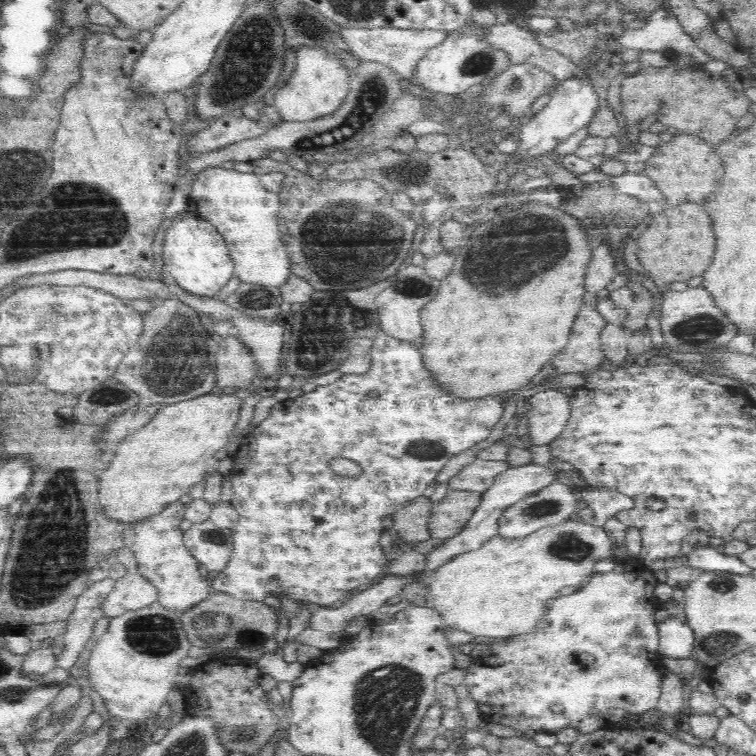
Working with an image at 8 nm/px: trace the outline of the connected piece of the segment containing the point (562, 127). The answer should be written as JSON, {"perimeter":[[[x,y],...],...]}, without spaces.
{"perimeter":[[[570,77],[560,81],[557,87],[550,91],[550,99],[547,105],[536,115],[532,115],[518,124],[519,138],[518,148],[512,154],[516,162],[523,162],[517,156],[537,157],[551,155],[553,148],[564,142],[568,136],[572,136],[576,130],[585,128],[592,122],[594,114],[599,110],[600,98],[594,90],[594,84],[590,77]]]}

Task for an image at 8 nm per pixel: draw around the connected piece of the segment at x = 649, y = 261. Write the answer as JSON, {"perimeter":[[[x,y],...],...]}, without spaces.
{"perimeter":[[[682,204],[680,208],[670,208],[668,216],[666,212],[656,214],[650,226],[639,236],[638,261],[650,273],[661,294],[669,290],[671,282],[688,282],[694,276],[704,276],[716,248],[712,220],[700,204]]]}

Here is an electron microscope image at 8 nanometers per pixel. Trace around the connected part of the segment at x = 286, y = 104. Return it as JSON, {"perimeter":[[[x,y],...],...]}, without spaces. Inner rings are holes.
{"perimeter":[[[298,48],[296,68],[285,85],[274,93],[273,106],[282,121],[302,122],[314,120],[334,112],[350,92],[350,71],[340,58],[329,54],[322,48]]]}

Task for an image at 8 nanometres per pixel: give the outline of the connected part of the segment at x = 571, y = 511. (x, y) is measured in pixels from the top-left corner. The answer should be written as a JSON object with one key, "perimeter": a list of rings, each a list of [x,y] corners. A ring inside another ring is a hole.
{"perimeter":[[[567,481],[552,482],[546,488],[528,494],[524,500],[508,506],[504,510],[504,514],[500,516],[498,536],[510,540],[521,539],[542,528],[552,527],[572,519],[574,514],[576,514],[576,510],[578,510],[578,502],[572,496],[570,488],[564,486],[564,482]]]}

